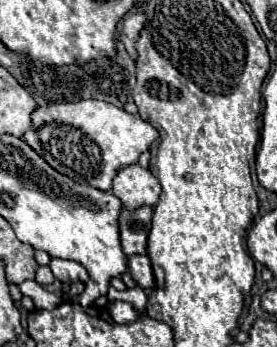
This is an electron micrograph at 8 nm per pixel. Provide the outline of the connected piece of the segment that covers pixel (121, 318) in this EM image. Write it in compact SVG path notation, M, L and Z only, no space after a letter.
M114 302L108 306L110 310L110 316L118 322L118 324L128 324L128 322L134 322L142 316L142 312L138 312L132 304L128 302Z

